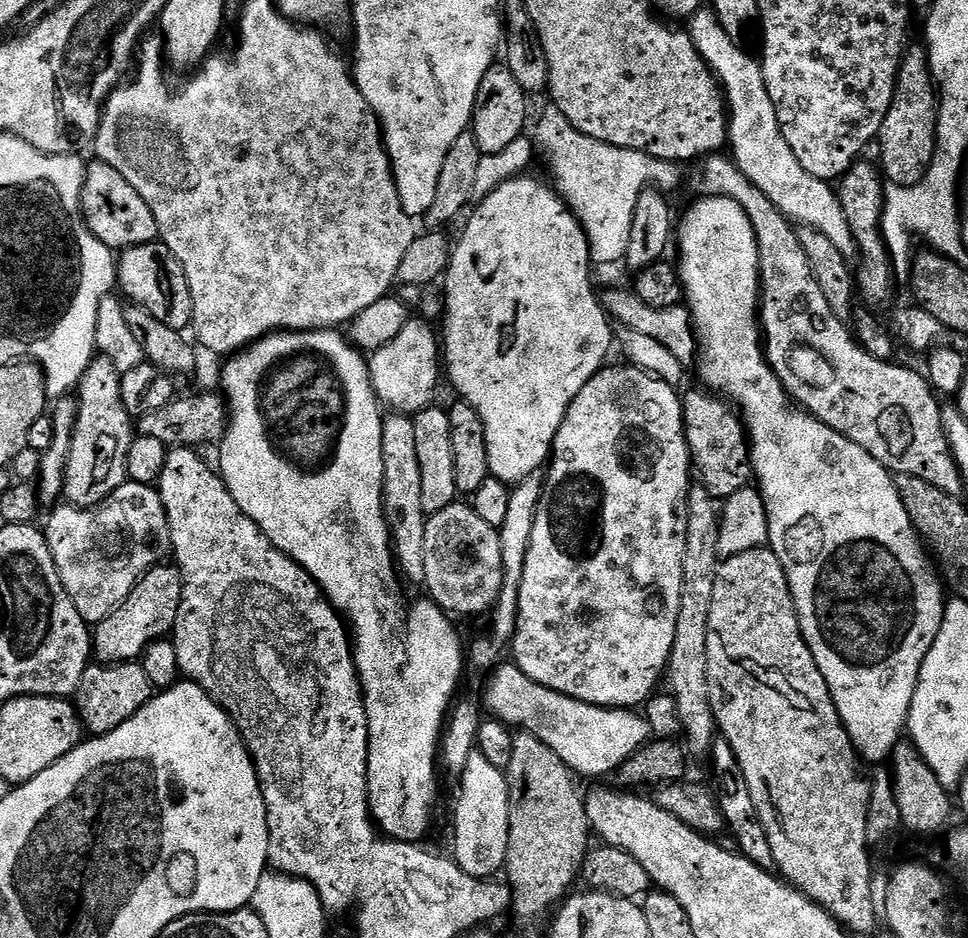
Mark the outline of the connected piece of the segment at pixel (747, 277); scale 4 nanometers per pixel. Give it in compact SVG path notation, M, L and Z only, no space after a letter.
M700 196L696 198L696 201L688 208L688 213L684 217L679 217L678 220L678 244L680 240L680 264L678 263L678 275L680 278L680 283L684 285L684 300L686 301L686 307L689 312L692 313L692 327L696 329L696 343L698 345L698 365L700 364L700 380L705 389L711 390L713 393L719 394L724 397L725 400L731 402L738 409L746 429L746 435L750 441L750 459L752 461L752 470L755 479L758 481L758 489L764 498L765 510L768 515L768 541L772 552L779 558L784 567L784 572L788 576L788 585L792 591L792 601L796 607L796 613L798 614L798 622L800 623L800 632L804 636L804 641L806 646L810 646L810 654L814 654L814 662L818 662L818 670L822 670L822 678L826 678L826 682L830 686L832 691L832 697L836 703L836 709L838 714L842 718L844 723L844 728L848 731L848 737L853 746L856 747L856 755L860 757L861 761L865 765L876 764L872 766L880 766L880 764L891 757L892 751L896 748L897 744L901 743L902 737L905 735L908 726L908 711L912 705L912 699L914 698L914 690L918 686L918 674L922 670L922 662L926 658L926 654L930 650L930 646L934 646L934 638L938 638L938 630L942 626L942 618L944 617L944 606L946 603L946 595L944 596L945 589L942 587L941 577L938 575L937 569L934 567L933 561L930 559L929 553L926 551L925 545L922 543L919 536L916 534L915 528L912 527L910 518L906 514L906 506L902 506L902 498L898 494L896 489L896 482L893 473L889 472L888 469L883 468L874 458L870 458L870 454L866 454L866 450L862 450L862 446L858 446L850 438L846 438L842 434L838 434L838 430L830 430L830 426L823 424L818 418L814 418L806 411L801 410L799 407L794 406L793 401L790 399L788 392L782 386L782 382L774 374L774 370L768 365L768 357L764 354L764 346L762 343L762 329L758 319L758 309L760 306L760 263L758 262L758 238L754 234L754 226L750 226L750 218L746 214L746 210L742 210L742 206L738 206L738 202L734 202L730 198L725 196Z

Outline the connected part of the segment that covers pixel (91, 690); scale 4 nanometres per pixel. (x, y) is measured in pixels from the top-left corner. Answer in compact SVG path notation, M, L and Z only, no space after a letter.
M89 663L87 670L82 674L82 682L74 693L76 713L80 716L81 725L89 728L92 736L105 736L110 730L118 730L122 722L126 722L146 702L151 700L154 689L150 678L146 678L146 670L143 663L131 664L101 664Z

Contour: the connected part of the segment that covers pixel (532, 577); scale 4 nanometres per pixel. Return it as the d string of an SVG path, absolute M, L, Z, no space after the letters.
M623 367L601 368L594 378L590 378L590 382L586 382L586 386L582 386L582 390L578 390L552 444L544 493L534 518L534 534L530 534L530 550L526 554L526 570L522 574L520 587L520 617L516 619L516 635L512 638L510 653L516 667L526 674L526 678L550 690L587 704L596 704L599 708L632 710L643 705L657 691L656 683L659 680L661 683L665 675L670 650L674 646L674 626L678 626L678 610L682 602L682 558L686 554L690 457L684 437L684 401L681 393L641 368Z

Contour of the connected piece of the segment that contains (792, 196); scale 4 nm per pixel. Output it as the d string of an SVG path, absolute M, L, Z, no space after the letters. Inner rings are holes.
M701 10L687 21L686 31L691 36L698 54L707 62L710 71L716 73L724 93L728 113L728 144L731 159L736 165L774 202L778 211L787 216L789 221L805 228L814 228L834 244L834 250L840 250L847 258L857 255L856 245L848 231L848 223L840 208L837 189L827 180L814 178L802 170L802 162L794 158L794 150L786 142L780 129L778 114L770 94L766 90L764 69L761 61L747 56L739 48L737 41L722 30L715 12ZM732 148L732 152L731 152Z

